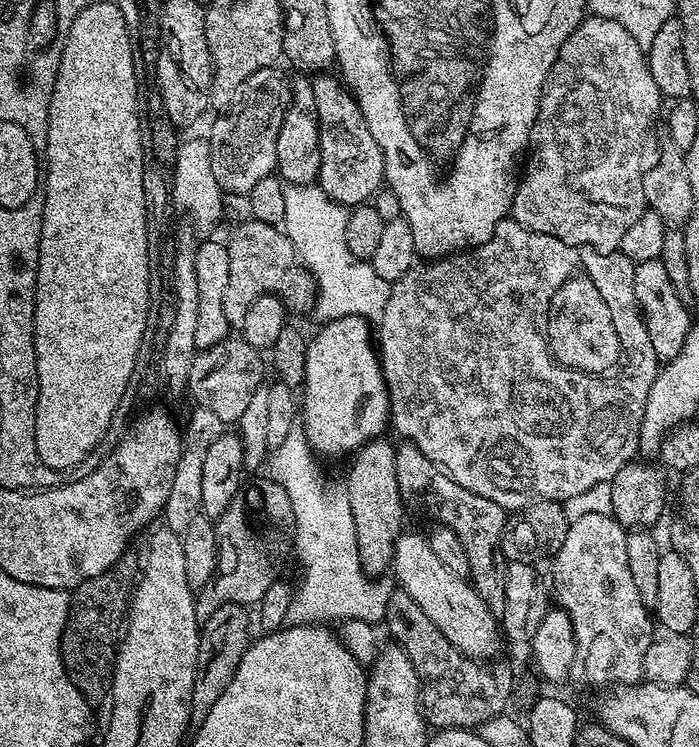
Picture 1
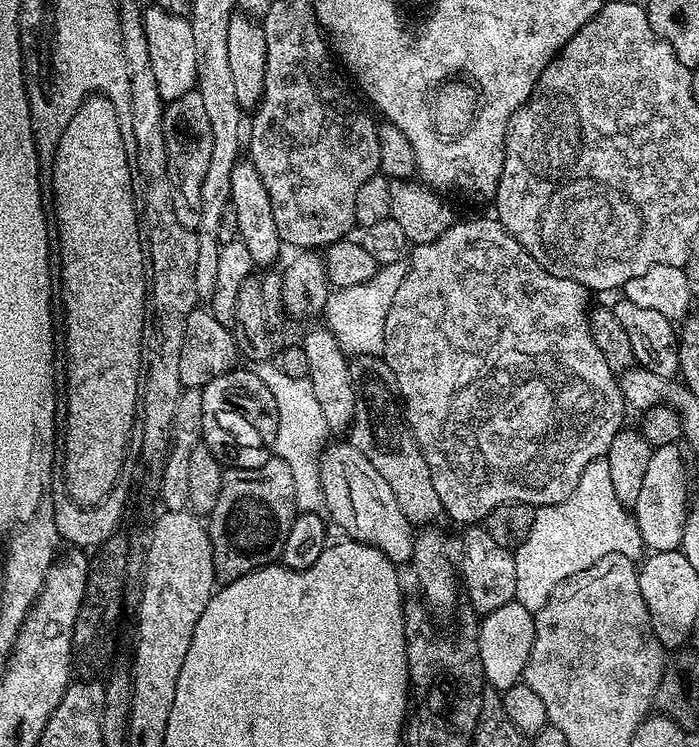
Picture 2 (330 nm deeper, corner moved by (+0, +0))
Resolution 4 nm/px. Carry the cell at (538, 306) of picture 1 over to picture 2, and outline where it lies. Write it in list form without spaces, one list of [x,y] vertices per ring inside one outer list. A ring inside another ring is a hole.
[[[491,219],[464,220],[461,224],[460,221],[454,222],[450,230],[434,238],[434,242],[417,244],[411,249],[406,260],[406,278],[402,278],[402,286],[398,286],[394,302],[390,302],[390,314],[386,314],[384,331],[382,358],[390,370],[394,370],[412,437],[416,439],[422,458],[426,458],[426,466],[430,466],[434,490],[438,490],[438,498],[442,498],[444,516],[457,520],[460,526],[479,525],[499,504],[543,506],[570,498],[570,494],[574,494],[574,486],[578,486],[578,478],[582,478],[582,470],[590,466],[590,462],[607,457],[610,442],[614,442],[626,424],[626,405],[617,373],[606,362],[602,350],[598,350],[588,325],[589,289],[573,280],[550,274],[506,231],[499,219]]]

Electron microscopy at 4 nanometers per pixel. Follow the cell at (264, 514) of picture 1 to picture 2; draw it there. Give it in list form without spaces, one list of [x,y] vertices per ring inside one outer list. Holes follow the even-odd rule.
[[[278,459],[267,460],[257,468],[229,467],[223,473],[221,493],[211,513],[206,517],[206,527],[217,581],[237,580],[268,564],[280,560],[282,550],[286,546],[286,538],[290,534],[290,526],[296,520],[298,509],[294,498],[294,474],[290,474],[290,466]]]

